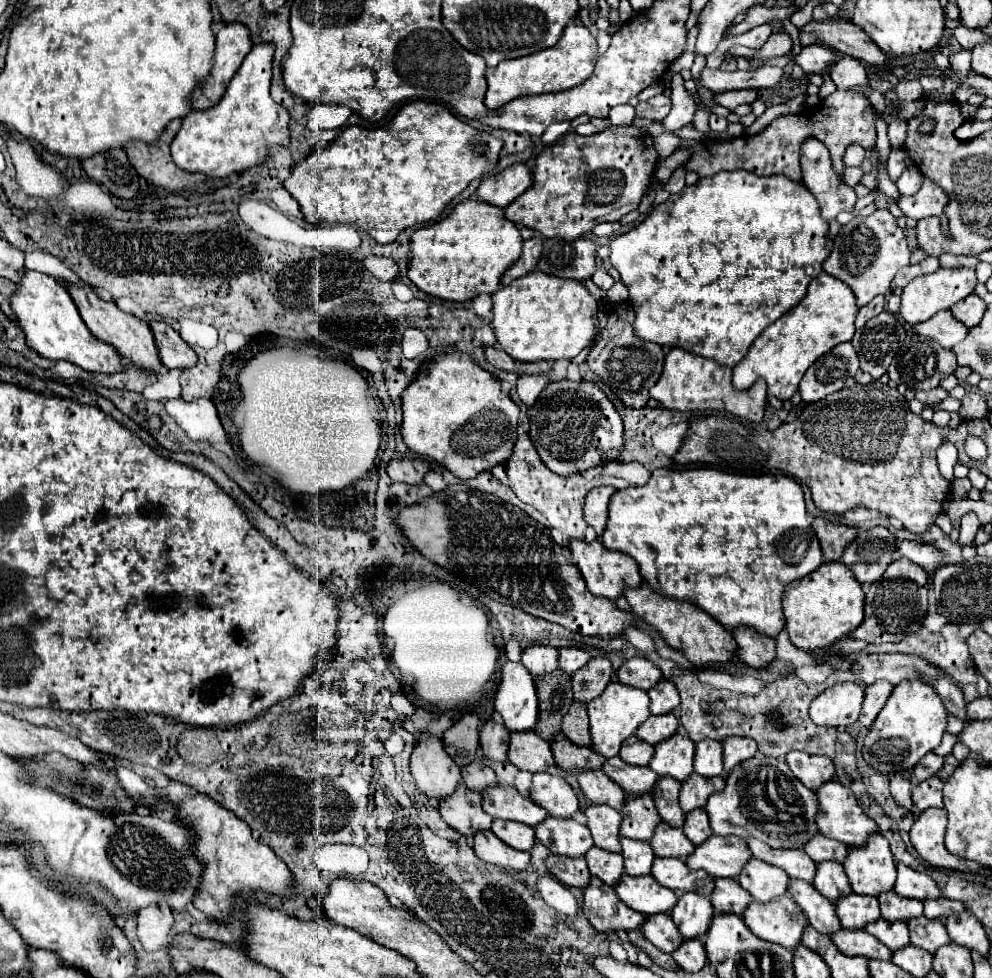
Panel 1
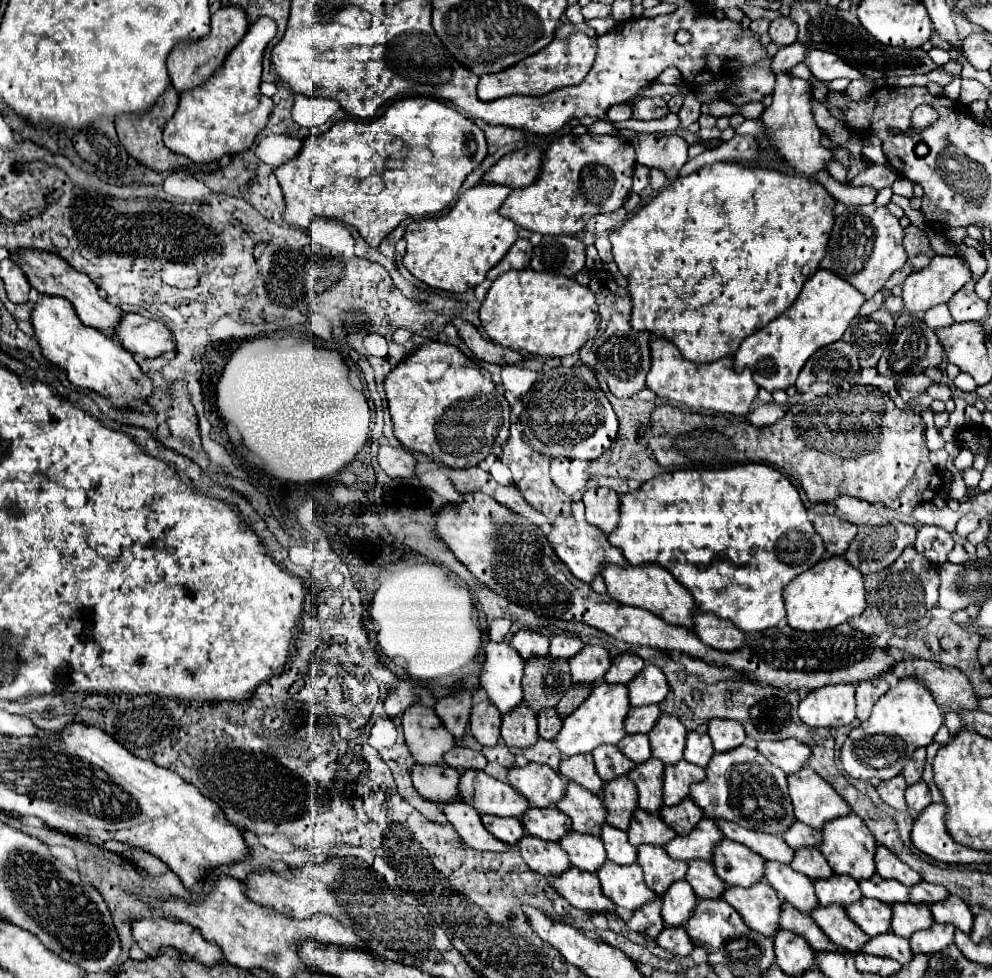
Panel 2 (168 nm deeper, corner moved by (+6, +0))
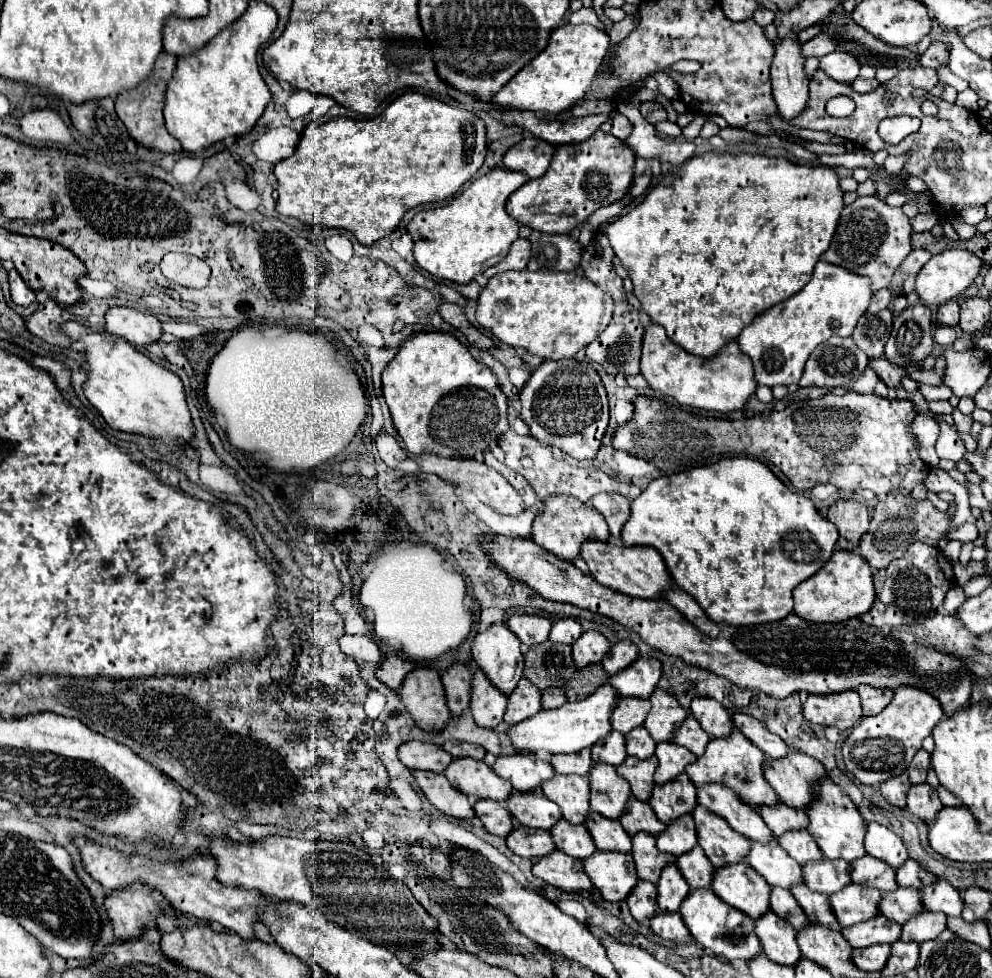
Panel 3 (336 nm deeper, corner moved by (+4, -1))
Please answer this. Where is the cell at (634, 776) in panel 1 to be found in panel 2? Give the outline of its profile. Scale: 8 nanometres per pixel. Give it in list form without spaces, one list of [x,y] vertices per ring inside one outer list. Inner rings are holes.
[[[599,745],[593,751],[593,759],[597,765],[597,773],[603,781],[609,781],[613,777],[621,777],[635,769],[635,763],[629,761],[615,745]]]

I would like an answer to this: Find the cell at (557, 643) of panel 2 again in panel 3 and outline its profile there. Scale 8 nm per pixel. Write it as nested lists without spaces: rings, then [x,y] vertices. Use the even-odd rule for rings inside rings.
[[[561,618],[553,622],[549,640],[555,644],[573,644],[583,634],[581,624],[575,618]]]

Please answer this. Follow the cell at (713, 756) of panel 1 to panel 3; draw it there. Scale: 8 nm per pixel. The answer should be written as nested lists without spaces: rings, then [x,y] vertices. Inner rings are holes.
[[[687,716],[683,726],[677,730],[673,744],[691,750],[695,756],[703,756],[709,740],[711,740],[709,734],[699,726],[699,722],[695,722],[695,718]]]

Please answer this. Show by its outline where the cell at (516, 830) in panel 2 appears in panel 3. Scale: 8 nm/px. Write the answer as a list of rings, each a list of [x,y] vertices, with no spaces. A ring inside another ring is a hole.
[[[477,800],[473,810],[477,818],[483,822],[487,832],[501,838],[507,838],[513,832],[513,816],[509,814],[503,802],[479,802]]]

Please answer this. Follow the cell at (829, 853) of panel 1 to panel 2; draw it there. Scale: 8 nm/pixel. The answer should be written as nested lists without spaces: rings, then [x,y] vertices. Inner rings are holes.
[[[795,821],[783,835],[785,843],[793,849],[799,849],[799,847],[817,847],[821,843],[821,831],[801,823],[801,821]]]

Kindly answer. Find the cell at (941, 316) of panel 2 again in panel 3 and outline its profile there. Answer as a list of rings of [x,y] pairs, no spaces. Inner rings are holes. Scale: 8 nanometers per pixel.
[[[955,300],[945,302],[943,306],[937,308],[937,324],[951,326],[951,328],[959,324],[959,304]]]

